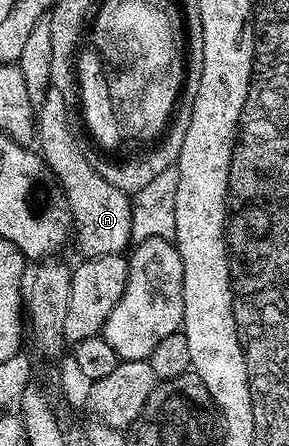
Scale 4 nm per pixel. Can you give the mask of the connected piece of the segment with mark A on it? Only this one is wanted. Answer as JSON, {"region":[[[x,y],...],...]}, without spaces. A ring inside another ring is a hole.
{"region":[[[49,88],[46,98],[36,108],[36,140],[38,151],[44,157],[59,191],[72,213],[74,244],[80,247],[80,256],[121,255],[133,243],[131,216],[133,201],[129,193],[110,186],[102,174],[94,170],[84,157],[85,149],[76,141],[72,128],[68,125],[69,105],[64,103],[62,94],[56,88]],[[128,244],[128,245],[127,245]],[[124,247],[126,247],[124,249]]]}

